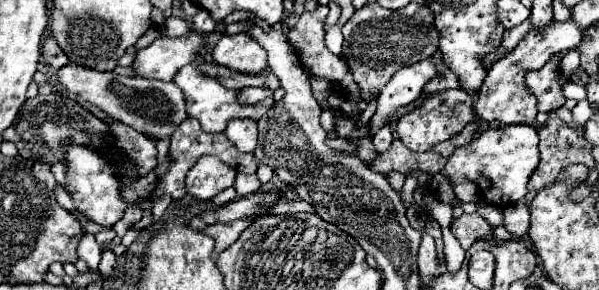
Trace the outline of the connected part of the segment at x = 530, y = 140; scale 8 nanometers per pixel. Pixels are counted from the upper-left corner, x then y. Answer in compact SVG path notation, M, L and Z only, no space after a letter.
M499 126L497 130L485 130L471 144L457 148L443 168L443 176L451 182L471 180L475 182L491 204L513 204L527 194L527 182L539 164L539 134L533 126Z

